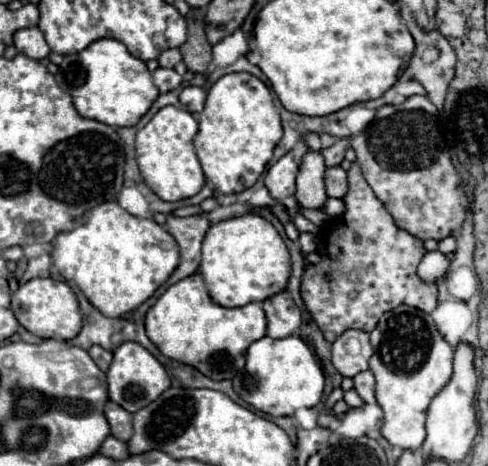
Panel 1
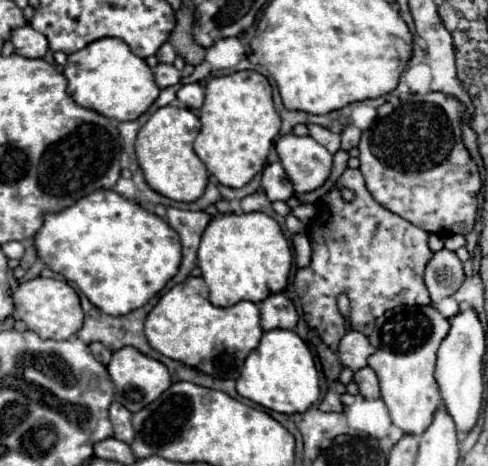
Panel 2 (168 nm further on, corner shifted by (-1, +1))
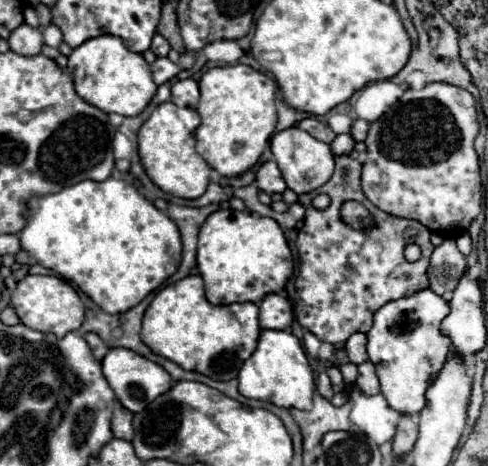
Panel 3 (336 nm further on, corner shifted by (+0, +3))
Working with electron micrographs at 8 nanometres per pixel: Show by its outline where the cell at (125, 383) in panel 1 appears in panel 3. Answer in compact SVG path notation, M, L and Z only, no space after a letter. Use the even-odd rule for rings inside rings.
M125 347L109 349L109 353L103 357L101 365L103 365L103 375L109 381L111 389L115 391L117 399L121 401L123 407L127 407L133 413L143 411L151 401L155 401L159 395L163 395L163 391L171 389L171 375L167 375L167 371L163 367L159 367L157 363L137 355L131 349L125 349Z

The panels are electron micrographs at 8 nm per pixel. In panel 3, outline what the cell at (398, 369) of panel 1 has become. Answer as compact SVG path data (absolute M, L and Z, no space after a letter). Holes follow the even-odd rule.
M423 289L383 305L373 315L373 327L367 333L367 355L377 367L381 393L399 413L417 415L425 407L425 391L451 353L451 339L441 333L441 321L447 317L447 311L449 305L441 295Z

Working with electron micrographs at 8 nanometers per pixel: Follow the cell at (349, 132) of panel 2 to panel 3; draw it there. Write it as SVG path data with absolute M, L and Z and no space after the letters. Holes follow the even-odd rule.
M355 119L353 127L351 127L353 139L355 139L355 141L365 141L367 131L369 131L369 121L365 121L365 119Z

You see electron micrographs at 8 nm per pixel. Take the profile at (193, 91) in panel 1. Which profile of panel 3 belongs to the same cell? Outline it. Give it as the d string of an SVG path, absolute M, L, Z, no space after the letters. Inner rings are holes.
M181 79L175 81L171 87L171 101L179 107L195 109L199 103L199 87L195 79Z

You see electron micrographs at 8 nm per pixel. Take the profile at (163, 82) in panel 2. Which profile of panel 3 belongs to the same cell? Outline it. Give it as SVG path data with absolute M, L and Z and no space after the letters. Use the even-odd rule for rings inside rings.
M157 57L157 59L153 61L151 69L153 69L153 81L155 81L157 85L163 85L163 83L175 79L177 73L181 71L179 65L173 63L173 61L169 61L167 57Z

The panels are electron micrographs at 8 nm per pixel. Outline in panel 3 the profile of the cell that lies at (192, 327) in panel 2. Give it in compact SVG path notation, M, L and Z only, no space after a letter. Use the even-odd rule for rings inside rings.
M189 275L163 287L149 303L143 317L143 343L157 355L187 371L199 371L217 381L235 379L243 361L255 351L259 337L259 307L253 303L211 305L205 299L203 279Z

